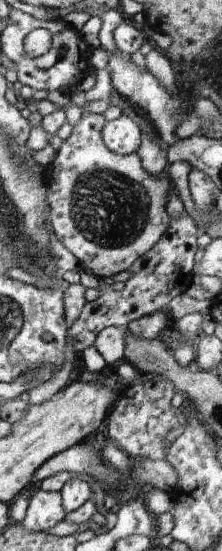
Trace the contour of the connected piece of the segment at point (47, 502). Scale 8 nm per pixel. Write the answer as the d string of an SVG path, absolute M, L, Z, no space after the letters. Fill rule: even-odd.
M40 489L31 497L26 516L19 523L28 531L44 531L59 524L65 516L61 493Z

